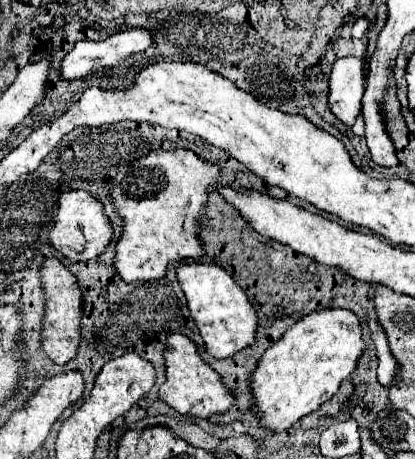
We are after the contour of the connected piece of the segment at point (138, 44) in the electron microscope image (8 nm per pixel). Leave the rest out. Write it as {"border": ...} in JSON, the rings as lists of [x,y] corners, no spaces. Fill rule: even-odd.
{"border":[[[126,29],[126,31],[120,31],[120,33],[114,33],[108,39],[98,41],[98,43],[78,41],[72,47],[72,51],[62,59],[62,77],[64,79],[84,79],[84,77],[90,77],[92,73],[108,71],[112,67],[118,67],[130,55],[136,55],[136,53],[148,49],[154,41],[152,37],[154,37],[152,31],[148,31],[148,29]]]}

